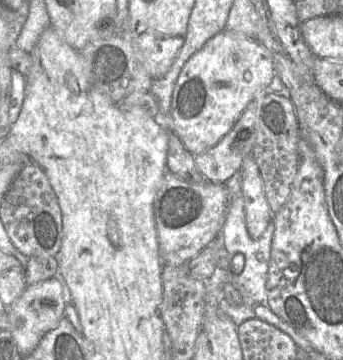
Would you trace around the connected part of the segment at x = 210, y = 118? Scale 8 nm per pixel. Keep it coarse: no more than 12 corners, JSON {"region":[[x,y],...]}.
{"region":[[219,32],[183,66],[168,129],[193,155],[275,75],[255,38]]}

